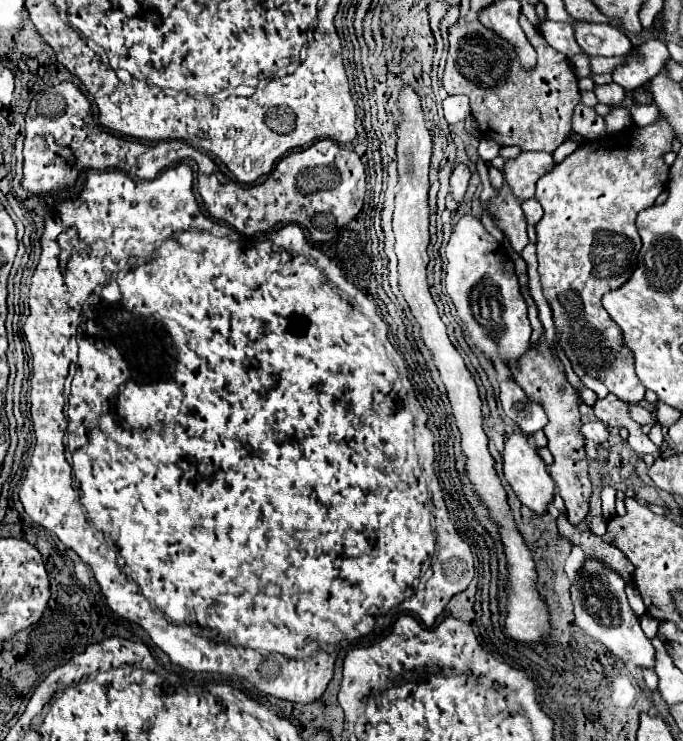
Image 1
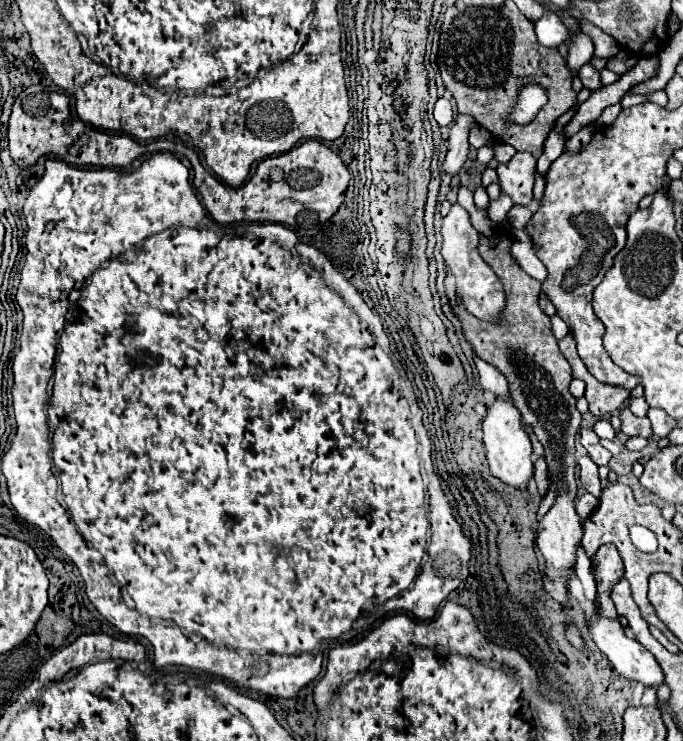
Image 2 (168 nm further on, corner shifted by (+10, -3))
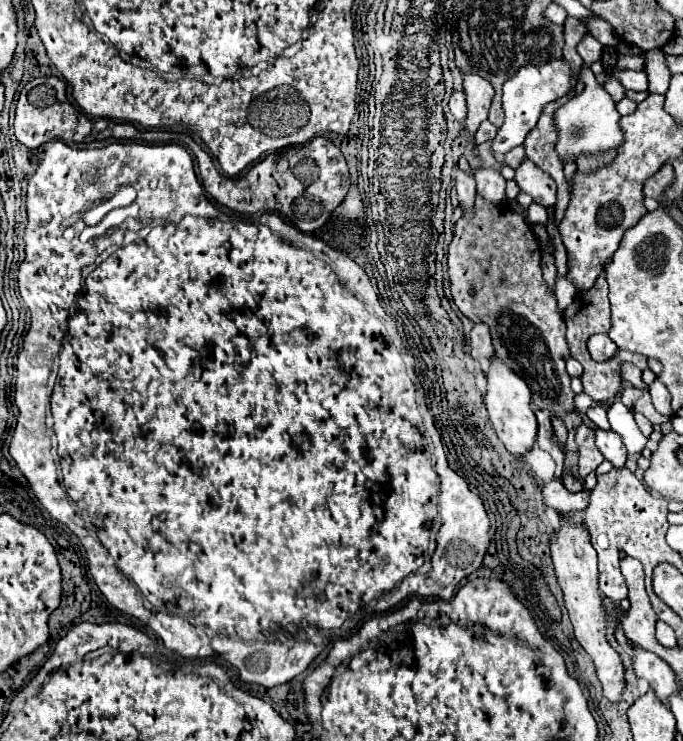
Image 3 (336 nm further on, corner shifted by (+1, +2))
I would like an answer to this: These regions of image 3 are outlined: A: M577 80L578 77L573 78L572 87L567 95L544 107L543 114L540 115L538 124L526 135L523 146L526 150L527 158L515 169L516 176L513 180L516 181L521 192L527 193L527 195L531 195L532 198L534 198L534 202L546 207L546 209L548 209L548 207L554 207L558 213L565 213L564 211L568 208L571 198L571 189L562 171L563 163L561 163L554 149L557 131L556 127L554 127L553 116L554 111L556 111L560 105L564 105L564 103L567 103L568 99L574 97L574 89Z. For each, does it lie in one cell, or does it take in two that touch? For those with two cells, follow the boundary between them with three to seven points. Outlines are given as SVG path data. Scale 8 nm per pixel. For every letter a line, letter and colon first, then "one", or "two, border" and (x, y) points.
A: two, border (526, 158), (529, 158), (537, 166), (545, 170), (553, 179), (556, 186), (555, 206)

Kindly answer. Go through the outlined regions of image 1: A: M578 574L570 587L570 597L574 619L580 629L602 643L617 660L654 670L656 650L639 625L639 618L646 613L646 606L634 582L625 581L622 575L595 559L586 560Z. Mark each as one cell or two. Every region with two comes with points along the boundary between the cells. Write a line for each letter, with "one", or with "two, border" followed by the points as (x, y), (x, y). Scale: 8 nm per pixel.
A: two, border (628, 582), (625, 588), (626, 599), (630, 608), (639, 617)

